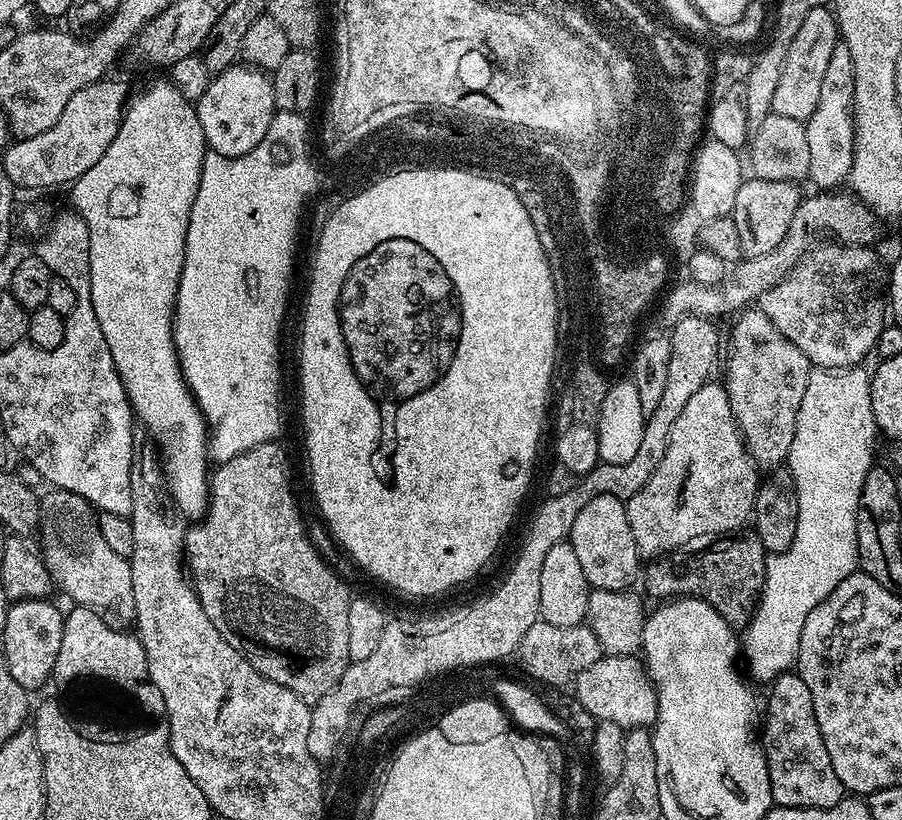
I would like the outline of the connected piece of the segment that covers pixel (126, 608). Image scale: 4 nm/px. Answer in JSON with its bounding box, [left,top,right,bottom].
[38,490,134,617]

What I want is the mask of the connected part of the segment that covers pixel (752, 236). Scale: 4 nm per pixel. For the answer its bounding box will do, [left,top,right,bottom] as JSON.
[730,178,802,258]

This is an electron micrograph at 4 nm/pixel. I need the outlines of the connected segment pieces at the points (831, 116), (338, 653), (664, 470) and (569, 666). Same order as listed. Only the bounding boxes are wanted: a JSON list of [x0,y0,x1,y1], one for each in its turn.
[[805,42,856,190],[182,442,354,702],[626,382,758,558],[518,620,602,686]]

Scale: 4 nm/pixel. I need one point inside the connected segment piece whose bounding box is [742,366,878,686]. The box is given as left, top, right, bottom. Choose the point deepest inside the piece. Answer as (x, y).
(831, 454)

